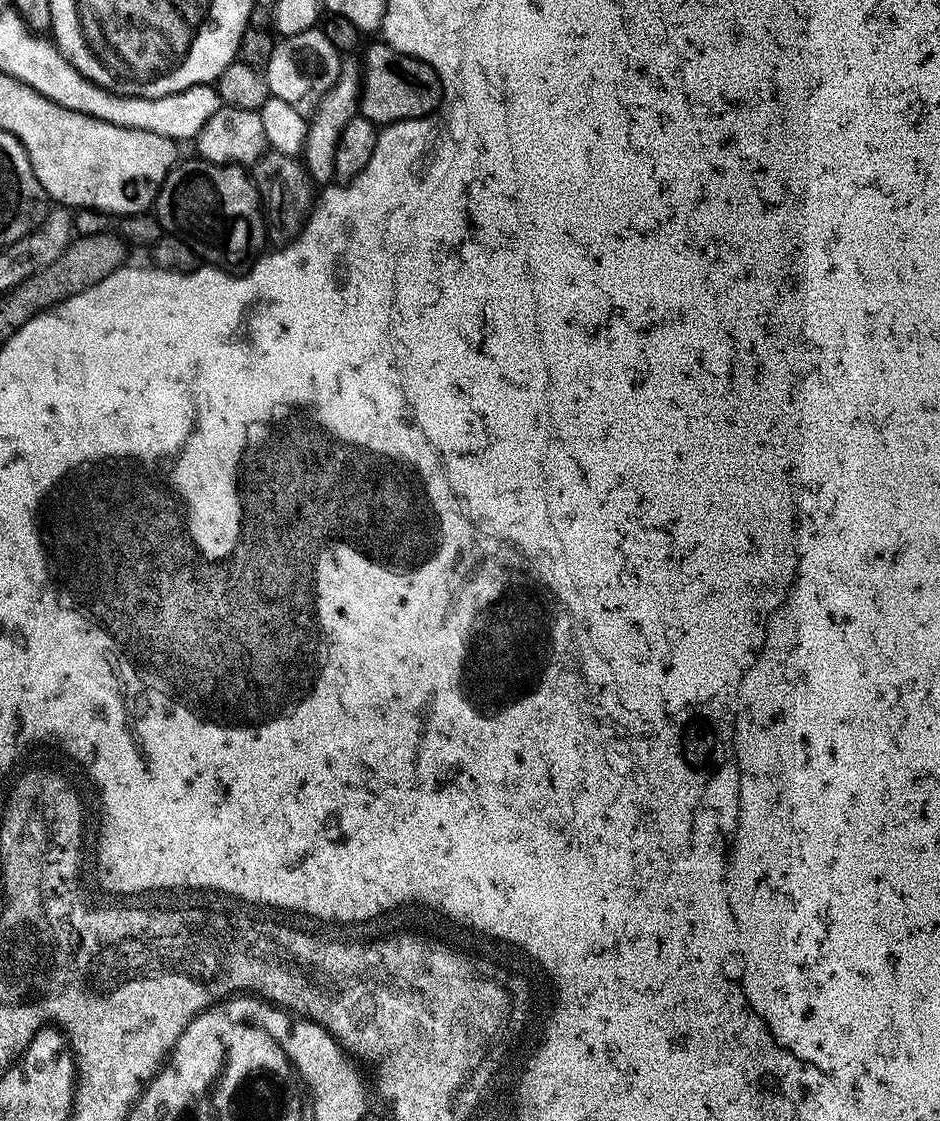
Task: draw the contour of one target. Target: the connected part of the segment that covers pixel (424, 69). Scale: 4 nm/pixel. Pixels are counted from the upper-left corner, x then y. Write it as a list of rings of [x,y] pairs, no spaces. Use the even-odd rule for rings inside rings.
[[[377,42],[368,48],[368,61],[362,64],[362,95],[358,100],[359,115],[374,126],[397,124],[399,120],[428,118],[440,106],[440,80],[436,72],[421,60],[395,52],[389,44]]]

